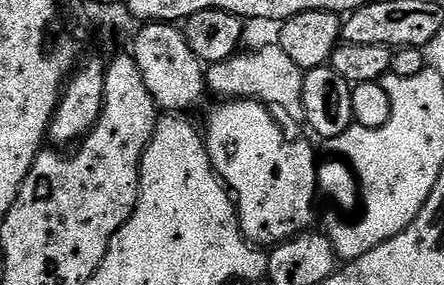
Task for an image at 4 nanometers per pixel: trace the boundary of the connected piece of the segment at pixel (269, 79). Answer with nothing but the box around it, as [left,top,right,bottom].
[206,44,304,110]

